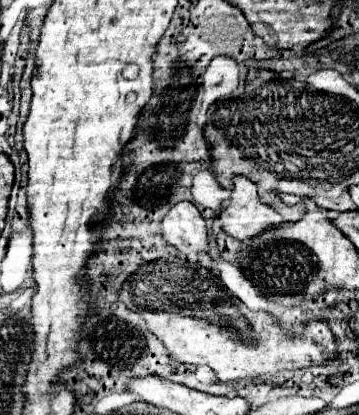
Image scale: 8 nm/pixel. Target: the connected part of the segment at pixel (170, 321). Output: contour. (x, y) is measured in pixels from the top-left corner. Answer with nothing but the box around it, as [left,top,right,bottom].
[118,255,336,383]

